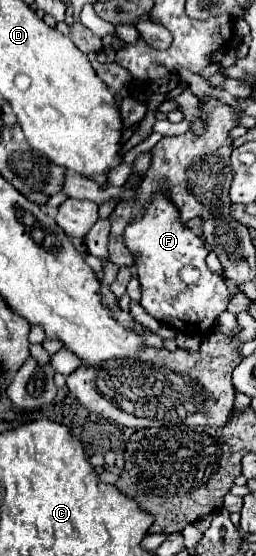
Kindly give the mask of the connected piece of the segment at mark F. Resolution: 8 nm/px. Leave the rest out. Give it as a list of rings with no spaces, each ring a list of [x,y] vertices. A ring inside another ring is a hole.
[[[156,191],[146,203],[142,217],[134,217],[124,229],[124,243],[134,255],[136,273],[142,289],[142,307],[162,323],[174,325],[178,331],[186,331],[190,327],[198,329],[198,333],[206,333],[214,327],[218,315],[226,311],[230,301],[228,287],[224,277],[212,273],[206,267],[208,249],[204,241],[196,237],[184,223],[178,219],[178,209],[170,203],[168,195]],[[182,267],[196,267],[200,271],[200,279],[196,283],[186,285],[180,279]]]

